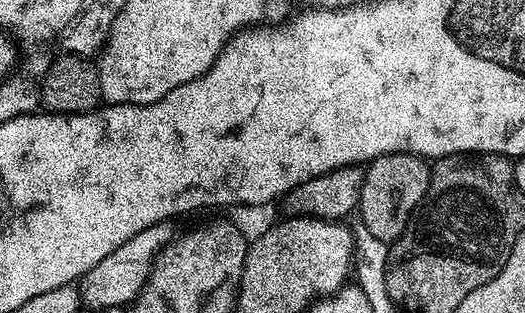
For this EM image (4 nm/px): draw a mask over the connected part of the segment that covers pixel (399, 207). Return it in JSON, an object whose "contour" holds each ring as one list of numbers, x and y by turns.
{"contour":[[383,154,367,163,362,180,358,220,366,224,366,228,378,236,378,240,389,244,396,242,415,215,417,206,424,201,429,173,429,163,419,154]]}

